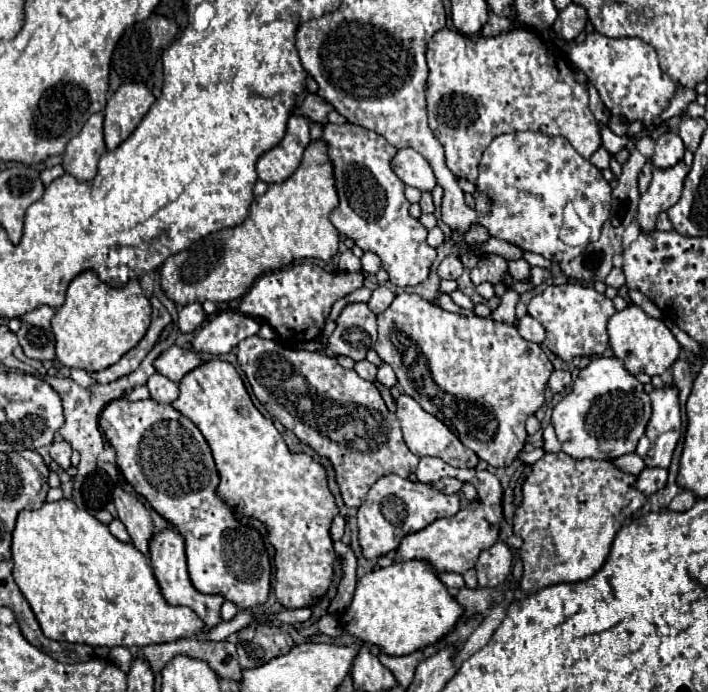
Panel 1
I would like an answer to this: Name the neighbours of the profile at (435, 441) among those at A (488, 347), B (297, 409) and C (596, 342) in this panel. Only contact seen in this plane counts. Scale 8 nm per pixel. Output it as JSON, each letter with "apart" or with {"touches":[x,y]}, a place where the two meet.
{"A":{"touches":[443,423]},"B":{"touches":[403,438]},"C":"apart"}

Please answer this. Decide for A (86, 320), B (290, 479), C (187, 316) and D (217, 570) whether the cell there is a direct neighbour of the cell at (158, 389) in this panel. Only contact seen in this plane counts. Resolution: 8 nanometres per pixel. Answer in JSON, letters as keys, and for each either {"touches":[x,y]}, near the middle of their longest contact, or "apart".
{"A":"apart","B":{"touches":[178,393]},"C":"apart","D":{"touches":[160,402]}}

